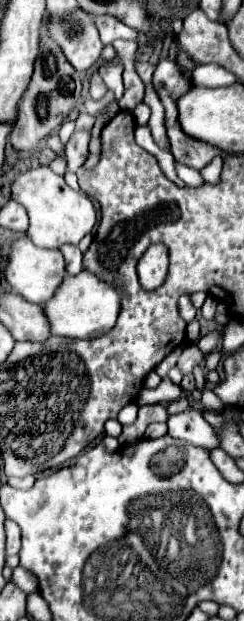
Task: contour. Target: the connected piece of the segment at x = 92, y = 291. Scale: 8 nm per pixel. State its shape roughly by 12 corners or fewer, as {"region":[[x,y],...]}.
{"region":[[91,272],[65,276],[43,304],[51,336],[107,334],[119,292]]}

